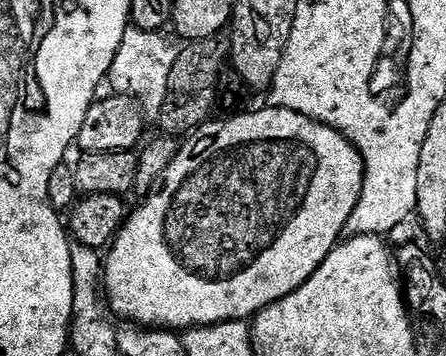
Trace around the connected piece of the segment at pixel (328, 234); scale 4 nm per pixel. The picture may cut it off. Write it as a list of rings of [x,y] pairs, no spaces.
[[[264,105],[261,111],[236,115],[233,119],[215,119],[196,128],[179,144],[179,151],[170,162],[169,168],[141,202],[144,204],[133,215],[131,212],[127,216],[124,226],[120,228],[119,235],[107,252],[109,255],[106,255],[106,262],[102,267],[102,287],[106,292],[107,306],[117,320],[124,319],[120,321],[131,321],[149,329],[171,329],[176,333],[193,327],[213,327],[215,323],[251,320],[262,309],[294,293],[294,289],[303,285],[341,242],[344,226],[346,221],[350,221],[350,213],[354,213],[354,205],[358,205],[362,197],[364,184],[362,157],[341,131],[314,121],[302,113],[271,105]]]

